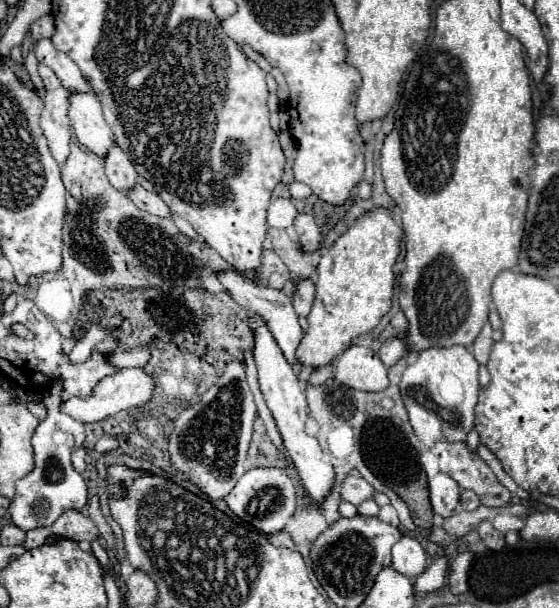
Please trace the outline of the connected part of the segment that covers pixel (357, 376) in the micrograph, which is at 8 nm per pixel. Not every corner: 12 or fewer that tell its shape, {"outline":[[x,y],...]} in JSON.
{"outline":[[362,345],[334,361],[334,377],[360,391],[388,387],[388,369]]}

